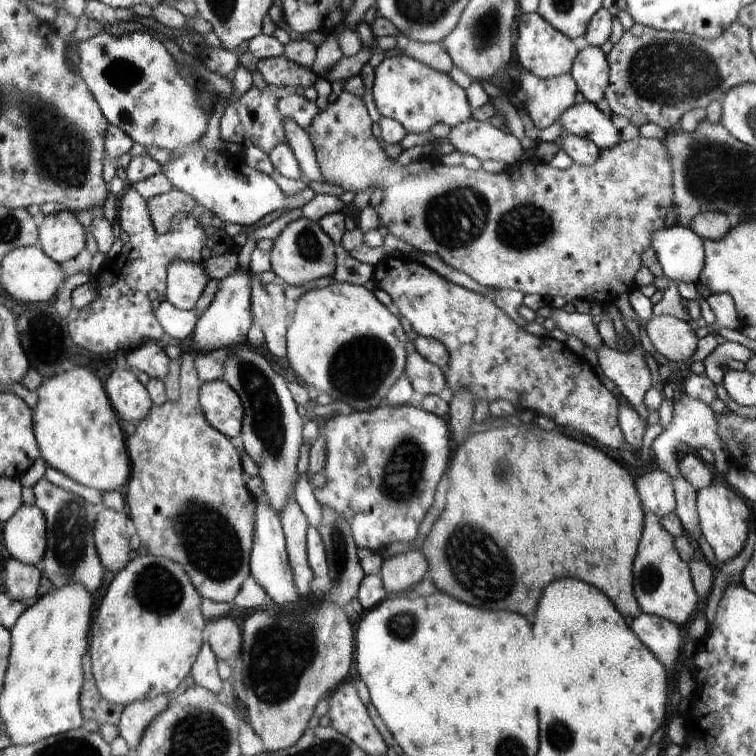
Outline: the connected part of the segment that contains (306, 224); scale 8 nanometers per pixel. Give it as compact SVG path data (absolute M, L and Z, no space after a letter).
M305 217L291 222L273 241L271 270L292 286L306 285L322 277L332 277L336 268L334 241L316 222Z

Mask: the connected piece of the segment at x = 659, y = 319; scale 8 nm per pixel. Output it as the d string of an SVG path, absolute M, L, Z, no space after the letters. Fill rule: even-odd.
M653 315L644 322L654 348L670 362L686 362L697 350L695 325L670 315Z

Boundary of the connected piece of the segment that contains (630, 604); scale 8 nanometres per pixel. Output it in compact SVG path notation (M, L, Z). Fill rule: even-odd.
M528 424L526 430L506 426L503 428L495 427L483 433L474 433L466 442L458 446L449 465L450 483L444 510L439 518L433 522L419 548L429 564L428 577L431 578L438 591L456 598L460 602L466 602L470 606L482 608L482 610L512 610L512 612L528 616L528 614L536 612L540 594L550 582L554 582L558 578L578 578L586 584L596 586L600 592L604 592L616 610L626 619L633 620L641 613L640 605L633 591L632 567L642 536L645 512L635 487L634 477L612 456L606 456L602 450L592 448L584 442L578 442L562 432L550 432L550 436L548 436L546 430L540 430L538 426Z

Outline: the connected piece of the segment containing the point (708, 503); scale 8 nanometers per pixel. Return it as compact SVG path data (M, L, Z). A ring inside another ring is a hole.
M712 484L708 488L700 489L696 495L701 533L712 547L712 552L714 552L718 562L730 562L744 548L748 533L751 530L748 506L736 491L730 490L724 484Z

